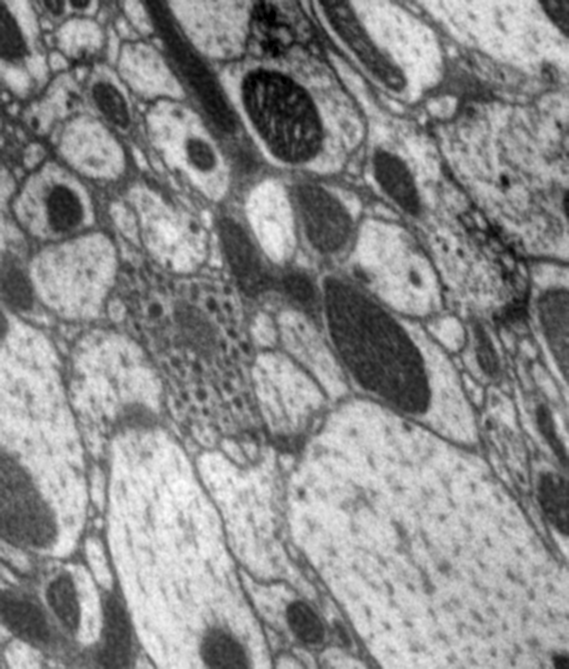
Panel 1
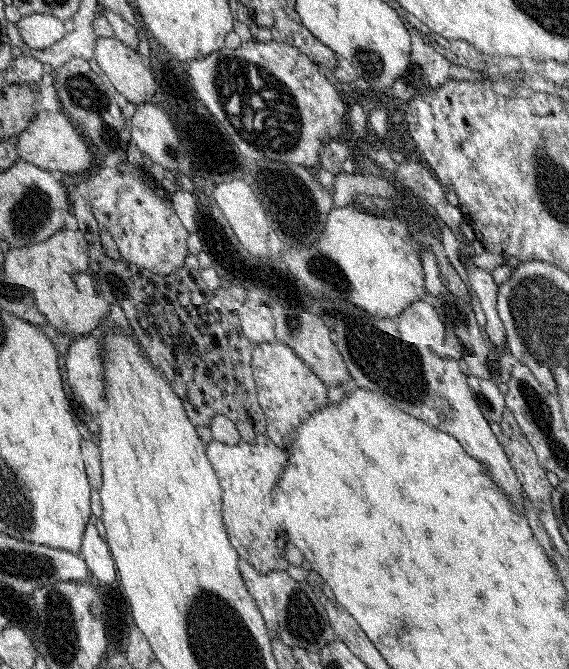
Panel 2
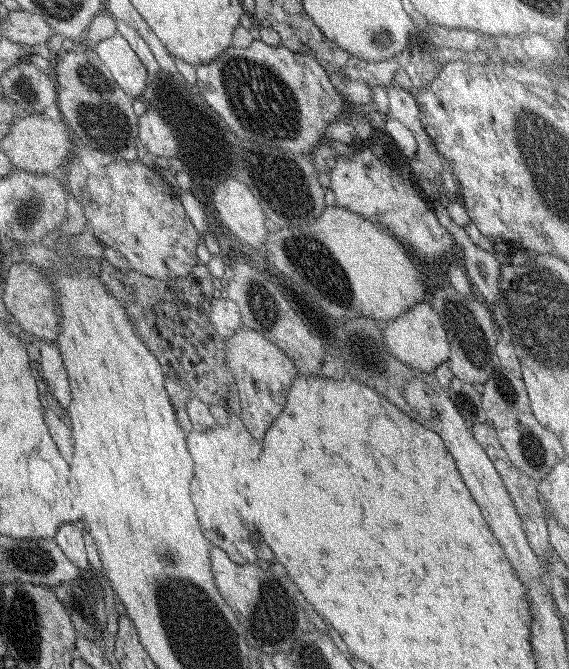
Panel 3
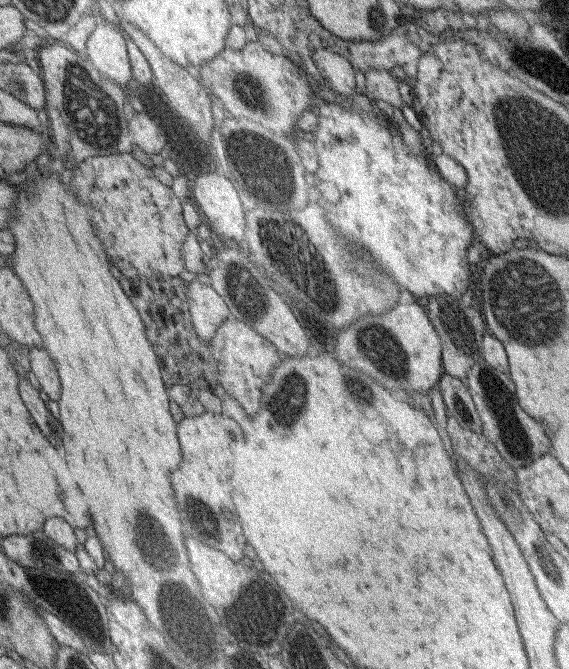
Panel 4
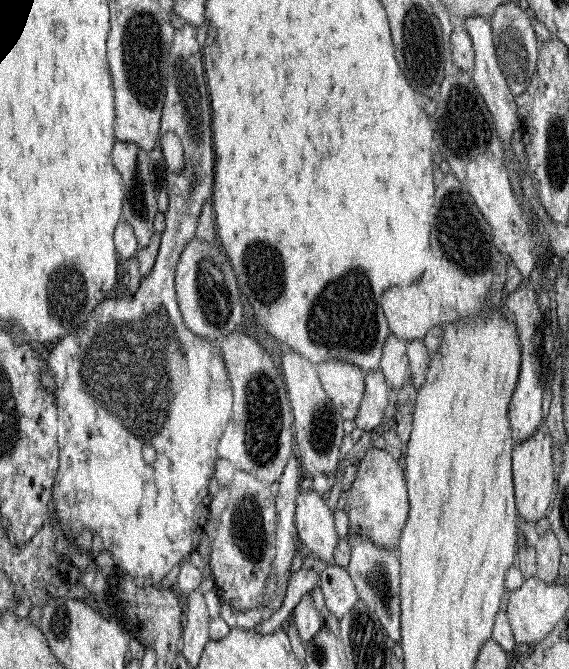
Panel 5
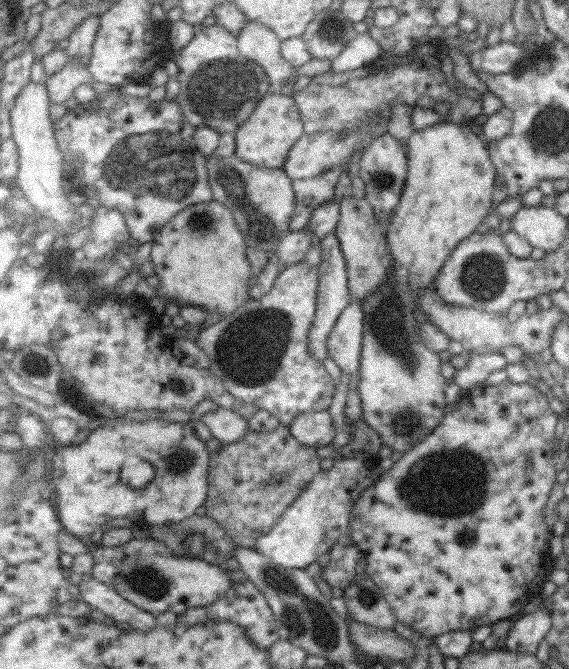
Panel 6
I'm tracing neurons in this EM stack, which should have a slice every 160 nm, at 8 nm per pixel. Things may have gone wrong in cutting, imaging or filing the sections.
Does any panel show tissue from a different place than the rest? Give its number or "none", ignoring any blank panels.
6

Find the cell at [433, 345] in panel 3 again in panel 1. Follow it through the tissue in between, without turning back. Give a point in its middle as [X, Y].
[449, 330]

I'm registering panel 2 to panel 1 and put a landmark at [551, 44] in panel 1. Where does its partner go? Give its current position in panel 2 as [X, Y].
[538, 43]

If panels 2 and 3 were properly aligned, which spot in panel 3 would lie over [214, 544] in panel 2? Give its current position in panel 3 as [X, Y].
[201, 543]

